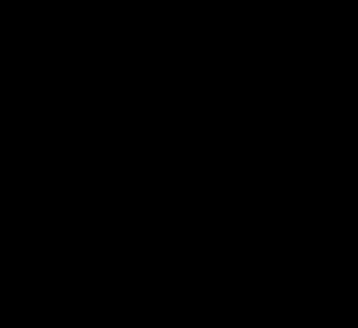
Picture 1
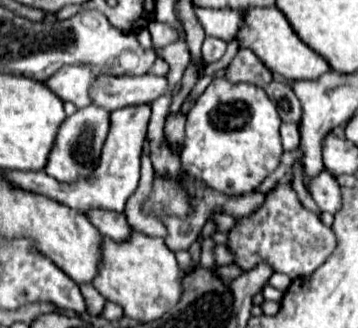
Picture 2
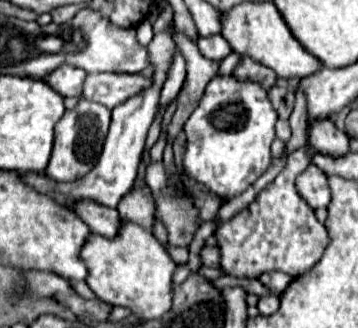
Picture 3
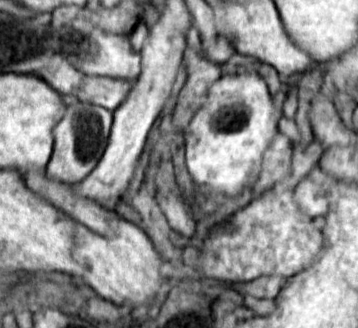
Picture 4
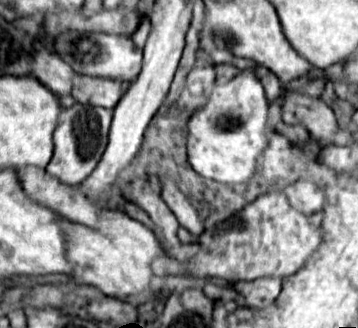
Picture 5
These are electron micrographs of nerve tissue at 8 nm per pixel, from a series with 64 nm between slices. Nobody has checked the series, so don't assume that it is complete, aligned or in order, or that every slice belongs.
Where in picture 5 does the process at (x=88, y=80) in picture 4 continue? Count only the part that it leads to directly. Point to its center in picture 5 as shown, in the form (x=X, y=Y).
(x=87, y=91)

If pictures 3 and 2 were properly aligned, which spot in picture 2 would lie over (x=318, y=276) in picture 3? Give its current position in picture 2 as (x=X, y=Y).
(x=315, y=281)

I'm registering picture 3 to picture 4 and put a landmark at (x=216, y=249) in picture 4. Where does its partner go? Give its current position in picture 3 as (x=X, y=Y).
(x=221, y=246)

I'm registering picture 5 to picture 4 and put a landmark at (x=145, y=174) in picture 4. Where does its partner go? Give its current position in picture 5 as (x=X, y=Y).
(x=147, y=172)

